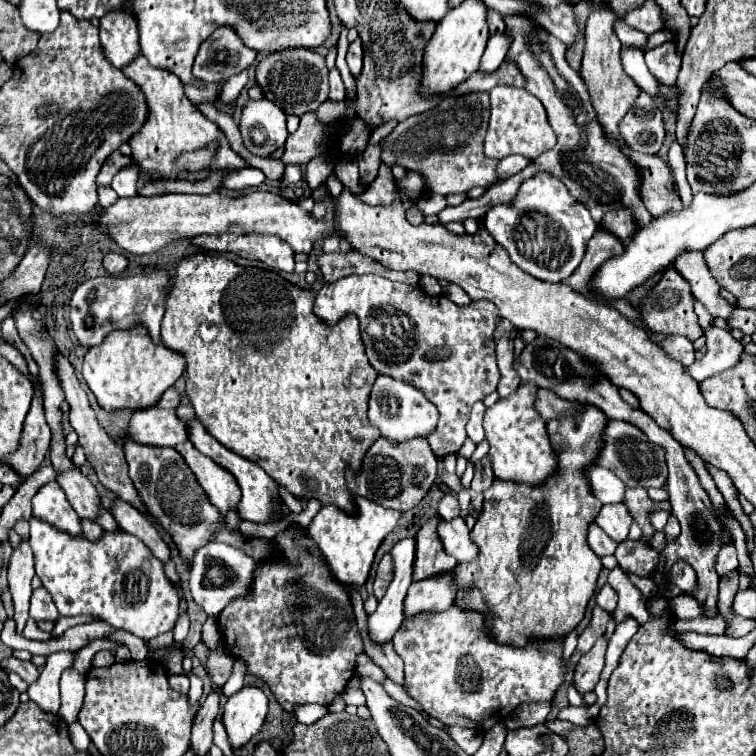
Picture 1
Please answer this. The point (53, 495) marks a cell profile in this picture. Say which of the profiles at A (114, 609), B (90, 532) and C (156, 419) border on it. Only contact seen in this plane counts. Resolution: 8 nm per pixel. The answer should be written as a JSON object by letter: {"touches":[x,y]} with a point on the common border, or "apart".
{"A":{"touches":[56,526]},"B":{"touches":[80,526]},"C":"apart"}

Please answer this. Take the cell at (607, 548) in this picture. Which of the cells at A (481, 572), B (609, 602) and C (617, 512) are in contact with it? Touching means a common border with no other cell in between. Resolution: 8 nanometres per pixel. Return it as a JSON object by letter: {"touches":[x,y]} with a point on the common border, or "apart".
{"A":{"touches":[588,543]},"B":"apart","C":{"touches":[606,533]}}

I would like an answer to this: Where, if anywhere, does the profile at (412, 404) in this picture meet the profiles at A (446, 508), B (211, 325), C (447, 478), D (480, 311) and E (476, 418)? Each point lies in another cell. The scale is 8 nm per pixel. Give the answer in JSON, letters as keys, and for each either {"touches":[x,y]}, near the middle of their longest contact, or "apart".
{"A":"apart","B":{"touches":[367,408]},"C":"apart","D":{"touches":[422,394]},"E":"apart"}

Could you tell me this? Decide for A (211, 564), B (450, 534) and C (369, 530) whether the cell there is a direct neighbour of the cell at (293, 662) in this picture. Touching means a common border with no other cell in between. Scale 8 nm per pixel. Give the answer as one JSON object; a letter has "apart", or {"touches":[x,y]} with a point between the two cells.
{"A":{"touches":[242,596]},"B":"apart","C":{"touches":[332,576]}}

